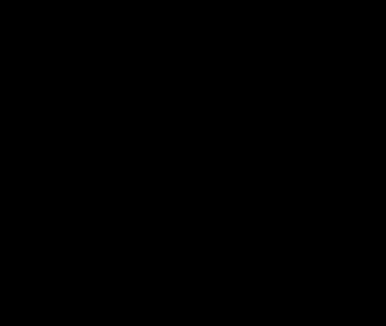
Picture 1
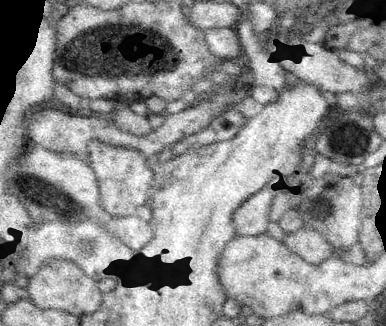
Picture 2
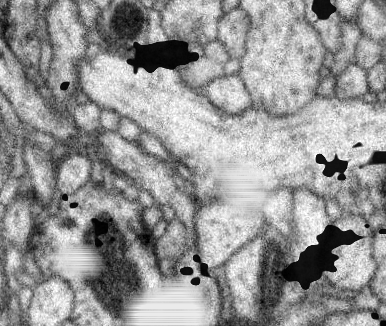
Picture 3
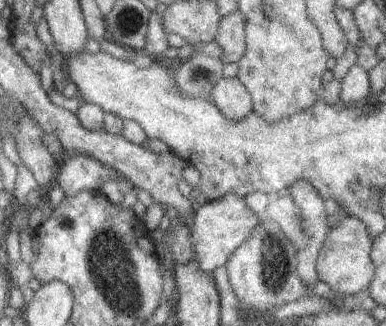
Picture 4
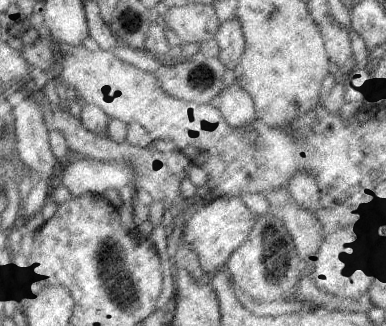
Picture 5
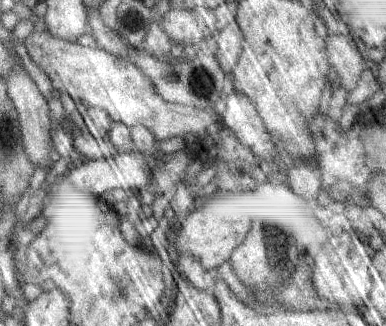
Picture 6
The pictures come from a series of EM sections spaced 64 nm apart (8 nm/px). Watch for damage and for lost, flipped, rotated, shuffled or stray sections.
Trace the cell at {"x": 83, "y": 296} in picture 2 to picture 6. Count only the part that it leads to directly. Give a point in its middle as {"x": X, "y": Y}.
{"x": 341, "y": 272}

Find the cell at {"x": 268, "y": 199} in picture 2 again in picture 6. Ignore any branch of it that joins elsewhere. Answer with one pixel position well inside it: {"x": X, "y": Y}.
{"x": 242, "y": 117}

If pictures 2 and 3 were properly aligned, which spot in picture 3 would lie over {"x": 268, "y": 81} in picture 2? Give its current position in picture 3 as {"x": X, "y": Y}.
{"x": 93, "y": 116}

